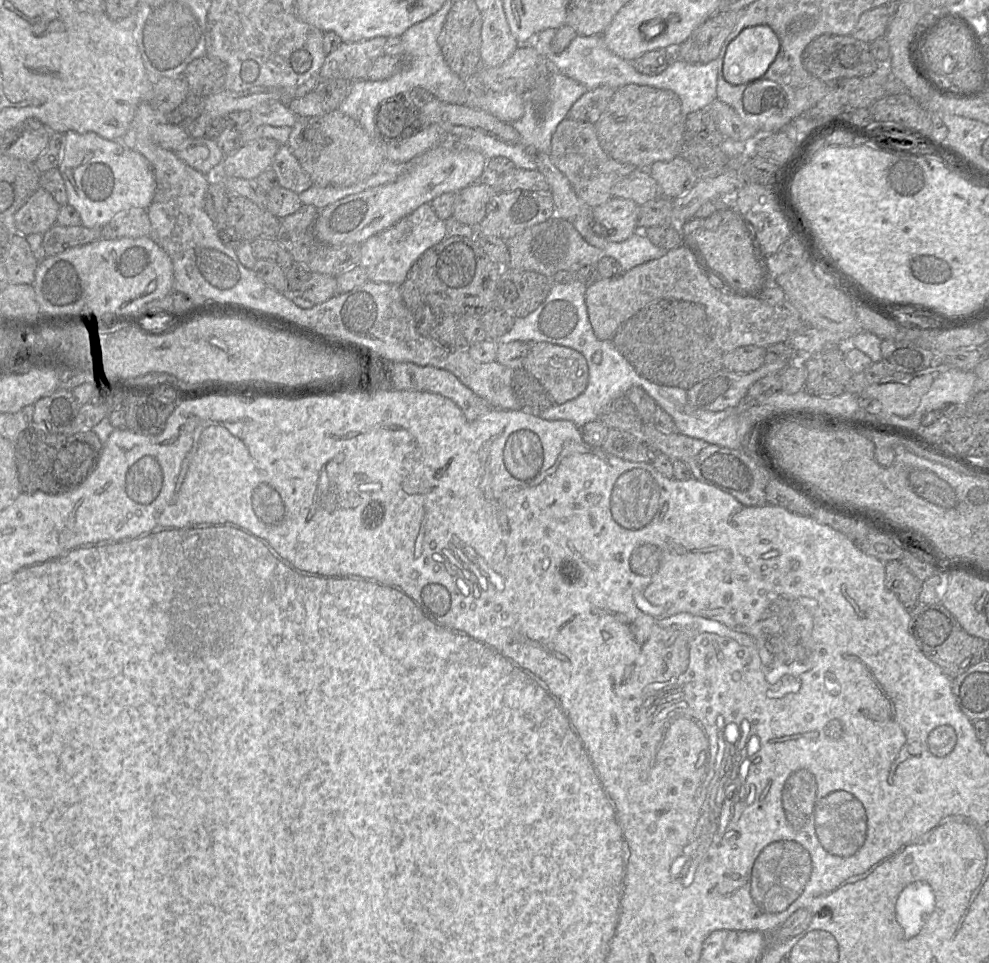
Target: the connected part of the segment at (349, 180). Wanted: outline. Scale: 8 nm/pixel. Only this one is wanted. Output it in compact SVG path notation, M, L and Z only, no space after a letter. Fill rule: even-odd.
M336 109L319 117L298 117L287 145L301 167L309 174L313 184L326 187L349 186L371 176L386 161L385 145L389 144L373 139L356 120Z

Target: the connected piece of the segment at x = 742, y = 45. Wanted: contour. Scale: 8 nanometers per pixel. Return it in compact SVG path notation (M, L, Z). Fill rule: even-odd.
M768 25L744 29L726 49L722 64L725 80L741 85L760 78L774 62L779 49L779 39Z

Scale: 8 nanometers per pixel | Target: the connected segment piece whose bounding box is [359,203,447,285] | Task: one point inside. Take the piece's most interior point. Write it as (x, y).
(387, 256)

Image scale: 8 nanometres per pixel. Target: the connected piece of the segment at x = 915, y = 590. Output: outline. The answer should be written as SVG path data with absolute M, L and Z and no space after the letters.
M899 560L885 563L885 586L906 609L917 605L922 583Z

